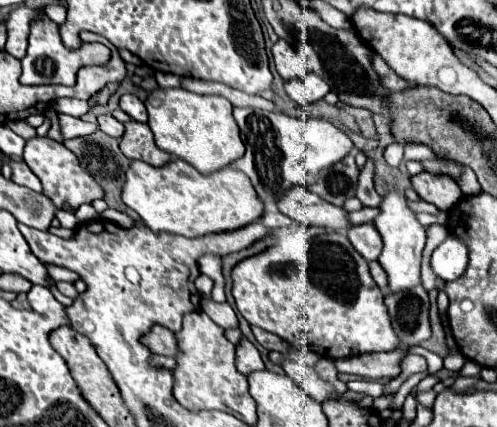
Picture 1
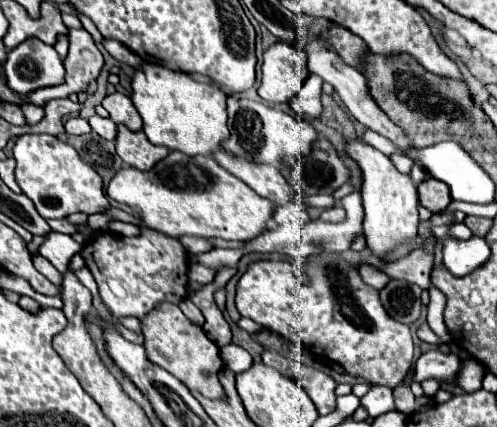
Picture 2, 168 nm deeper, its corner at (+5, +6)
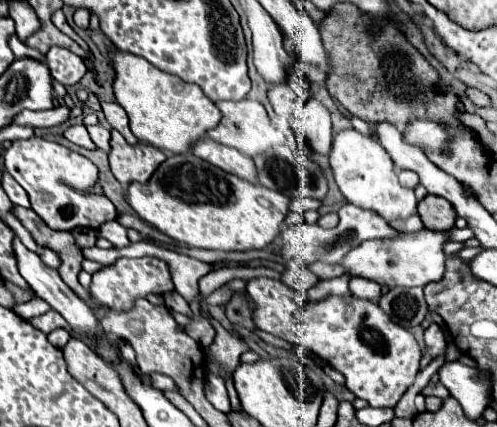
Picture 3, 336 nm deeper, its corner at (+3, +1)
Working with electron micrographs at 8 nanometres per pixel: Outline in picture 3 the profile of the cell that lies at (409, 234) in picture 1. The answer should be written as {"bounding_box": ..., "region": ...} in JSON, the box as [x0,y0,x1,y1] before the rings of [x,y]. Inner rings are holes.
{"bounding_box":[330,128,418,222],"region":[[[354,128],[342,130],[334,136],[330,152],[330,168],[334,172],[338,188],[342,190],[342,194],[350,204],[368,208],[380,214],[386,222],[406,220],[416,212],[418,200],[414,196],[414,190],[404,188],[398,182],[398,174],[394,174],[394,162],[388,158],[388,152],[376,140],[362,136]]]}

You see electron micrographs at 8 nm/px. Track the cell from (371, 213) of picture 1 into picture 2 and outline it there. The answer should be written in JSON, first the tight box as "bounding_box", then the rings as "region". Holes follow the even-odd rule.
{"bounding_box":[320,205,346,223],"region":[[[340,205],[330,207],[330,209],[324,209],[322,215],[320,215],[322,221],[330,221],[330,223],[338,223],[338,221],[342,221],[342,217],[346,217],[346,215],[342,213],[342,207]]]}

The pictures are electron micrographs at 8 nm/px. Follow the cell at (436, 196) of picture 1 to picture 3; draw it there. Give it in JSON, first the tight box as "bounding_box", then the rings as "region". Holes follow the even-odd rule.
{"bounding_box":[418,194,456,232],"region":[[[428,194],[418,202],[418,214],[426,228],[438,230],[438,232],[454,228],[454,222],[456,222],[456,212],[452,210],[452,204],[446,198],[440,198],[434,194]]]}

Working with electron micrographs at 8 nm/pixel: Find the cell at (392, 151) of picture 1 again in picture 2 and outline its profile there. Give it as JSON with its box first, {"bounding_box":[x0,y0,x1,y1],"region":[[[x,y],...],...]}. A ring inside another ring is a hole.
{"bounding_box":[390,153,414,173],"region":[[[394,153],[390,159],[392,159],[392,163],[396,165],[396,169],[398,169],[400,173],[410,173],[410,169],[412,169],[412,165],[414,165],[414,161],[412,161],[410,157],[404,157],[404,155],[400,155],[400,153]]]}

